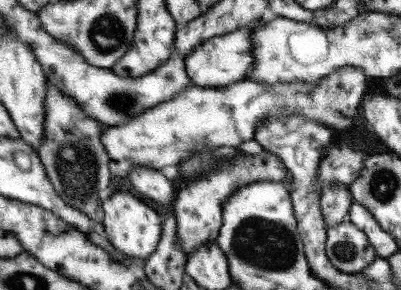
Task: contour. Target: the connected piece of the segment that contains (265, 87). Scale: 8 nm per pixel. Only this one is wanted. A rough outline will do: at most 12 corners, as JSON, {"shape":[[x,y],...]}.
{"shape":[[361,69],[185,87],[101,132],[110,176],[238,147],[267,117],[343,131]]}

